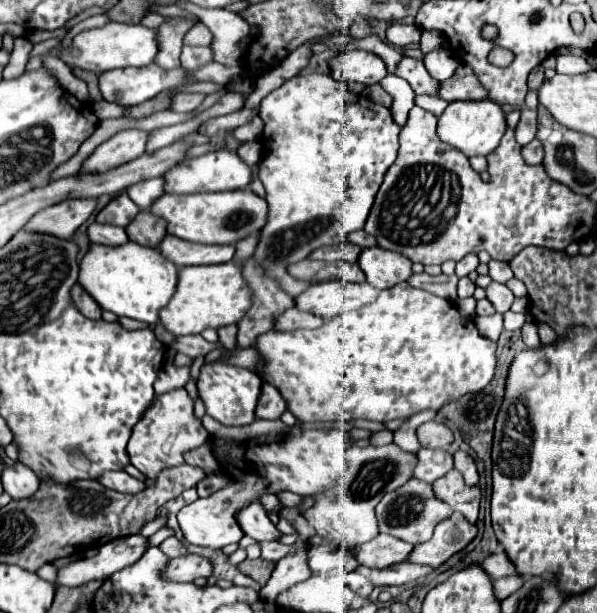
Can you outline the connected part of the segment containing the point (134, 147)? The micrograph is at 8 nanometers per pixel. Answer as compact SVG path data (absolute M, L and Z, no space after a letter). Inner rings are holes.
M139 129L119 131L111 139L103 141L81 165L81 171L109 171L123 163L129 163L145 153L147 133Z

